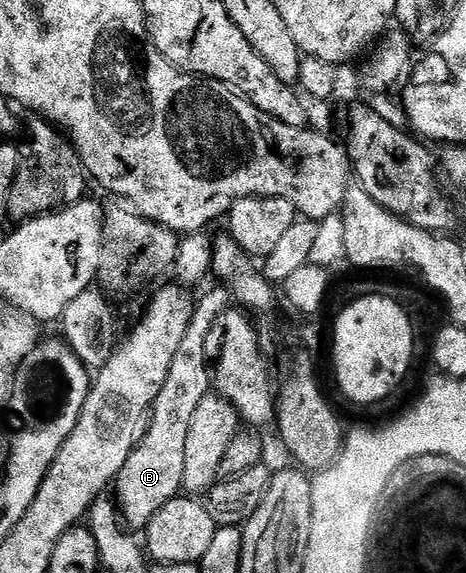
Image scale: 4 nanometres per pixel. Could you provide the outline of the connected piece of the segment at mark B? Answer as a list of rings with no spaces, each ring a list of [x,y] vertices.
[[[219,288],[209,290],[200,301],[198,298],[194,302],[195,310],[189,331],[185,331],[185,339],[181,339],[181,347],[169,366],[169,376],[165,378],[165,384],[161,386],[155,404],[151,406],[149,424],[142,430],[139,440],[135,442],[135,449],[129,459],[125,459],[125,467],[121,467],[113,482],[114,500],[118,504],[122,520],[132,530],[146,530],[153,515],[157,515],[157,511],[165,507],[165,503],[180,496],[183,489],[185,438],[189,436],[189,422],[201,399],[208,397],[213,389],[213,373],[209,361],[207,365],[207,336],[211,333],[211,325],[218,326],[223,314],[233,305],[231,290]]]

